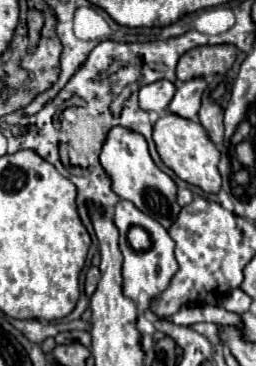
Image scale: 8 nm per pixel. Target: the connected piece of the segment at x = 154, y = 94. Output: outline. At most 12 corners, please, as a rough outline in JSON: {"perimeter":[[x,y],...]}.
{"perimeter":[[169,80],[139,90],[143,110],[163,112],[175,94]]}

